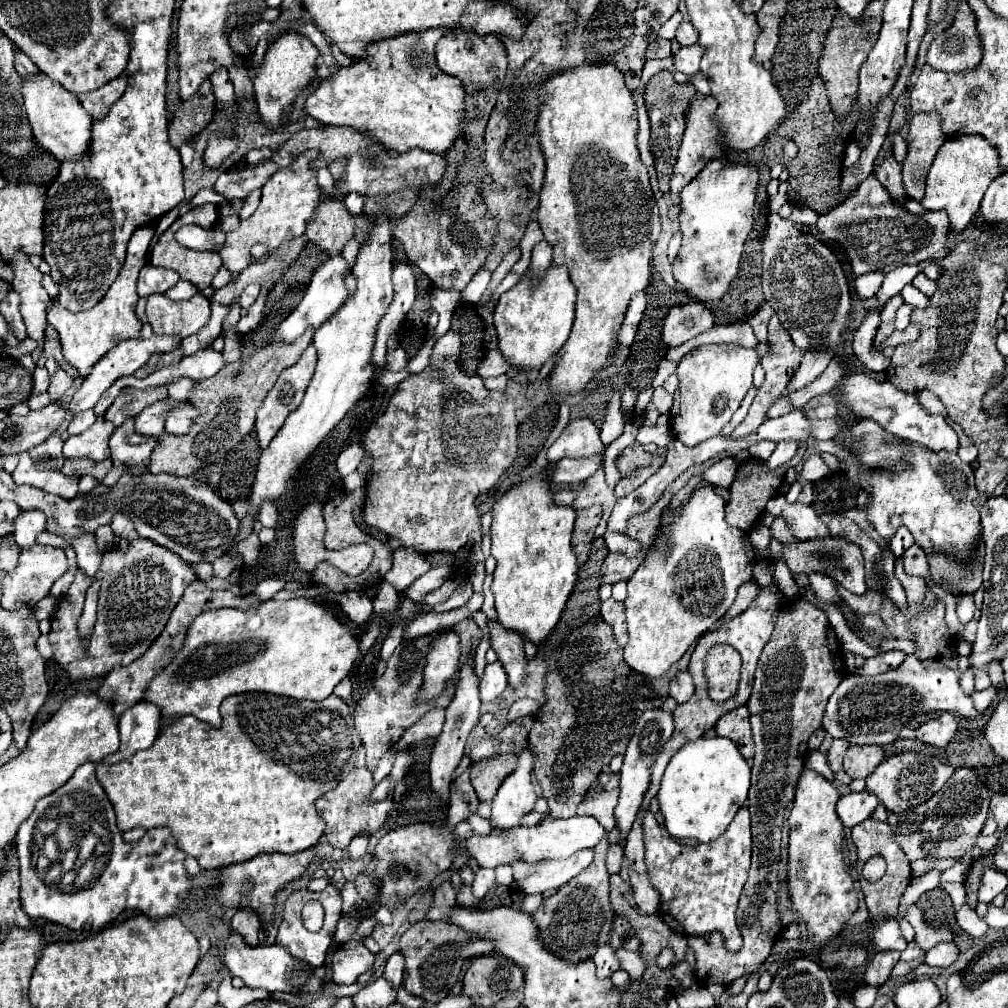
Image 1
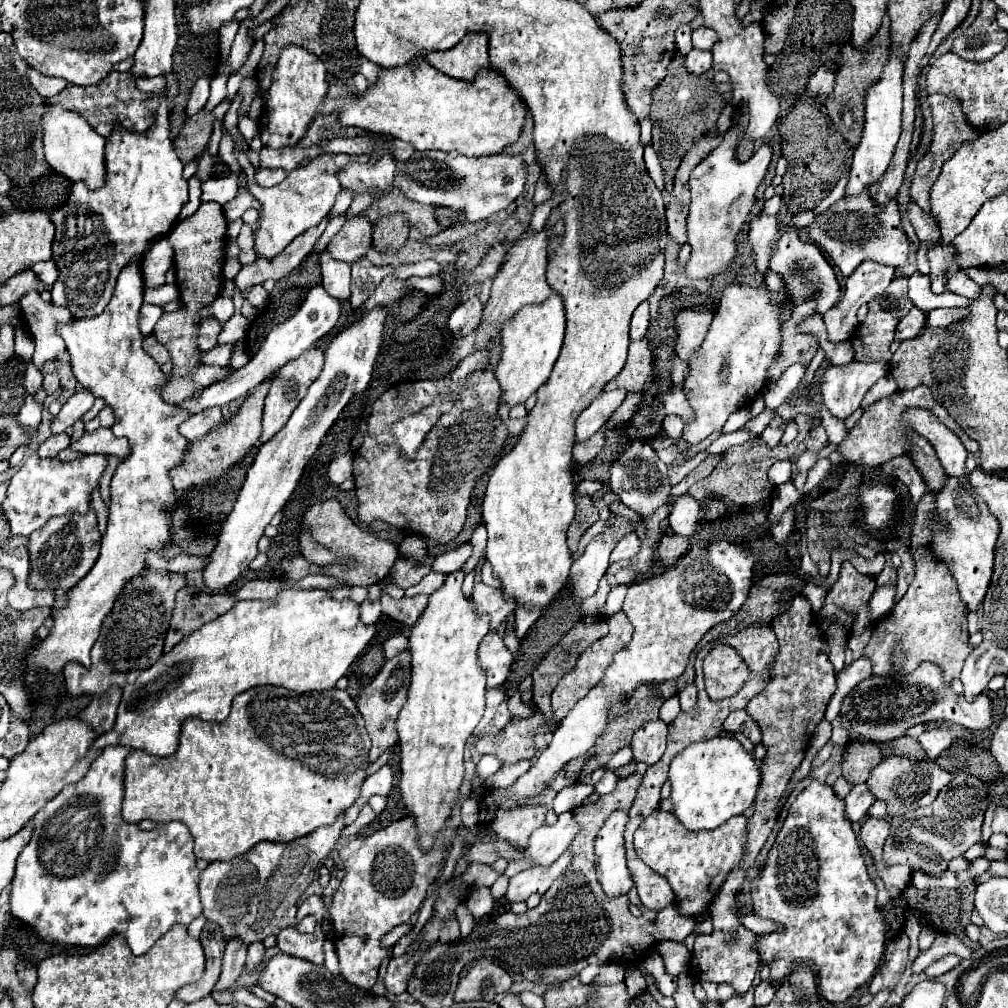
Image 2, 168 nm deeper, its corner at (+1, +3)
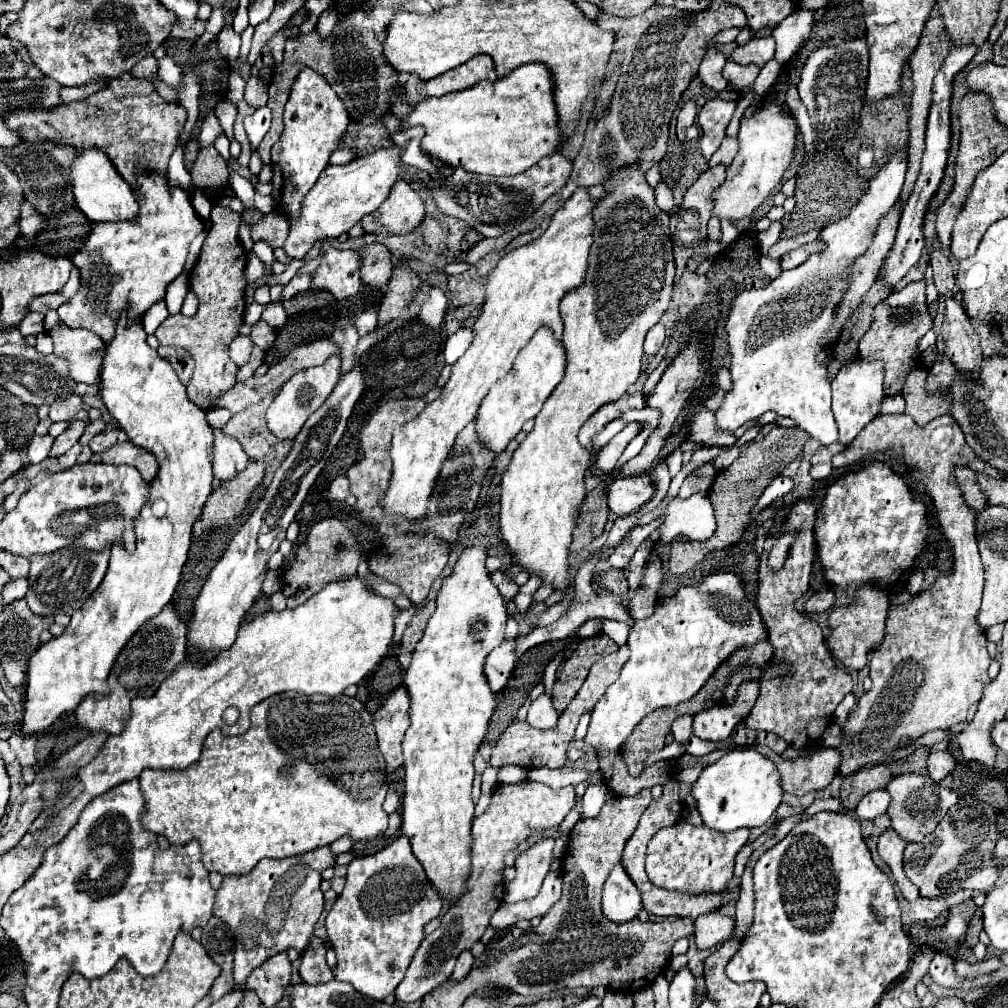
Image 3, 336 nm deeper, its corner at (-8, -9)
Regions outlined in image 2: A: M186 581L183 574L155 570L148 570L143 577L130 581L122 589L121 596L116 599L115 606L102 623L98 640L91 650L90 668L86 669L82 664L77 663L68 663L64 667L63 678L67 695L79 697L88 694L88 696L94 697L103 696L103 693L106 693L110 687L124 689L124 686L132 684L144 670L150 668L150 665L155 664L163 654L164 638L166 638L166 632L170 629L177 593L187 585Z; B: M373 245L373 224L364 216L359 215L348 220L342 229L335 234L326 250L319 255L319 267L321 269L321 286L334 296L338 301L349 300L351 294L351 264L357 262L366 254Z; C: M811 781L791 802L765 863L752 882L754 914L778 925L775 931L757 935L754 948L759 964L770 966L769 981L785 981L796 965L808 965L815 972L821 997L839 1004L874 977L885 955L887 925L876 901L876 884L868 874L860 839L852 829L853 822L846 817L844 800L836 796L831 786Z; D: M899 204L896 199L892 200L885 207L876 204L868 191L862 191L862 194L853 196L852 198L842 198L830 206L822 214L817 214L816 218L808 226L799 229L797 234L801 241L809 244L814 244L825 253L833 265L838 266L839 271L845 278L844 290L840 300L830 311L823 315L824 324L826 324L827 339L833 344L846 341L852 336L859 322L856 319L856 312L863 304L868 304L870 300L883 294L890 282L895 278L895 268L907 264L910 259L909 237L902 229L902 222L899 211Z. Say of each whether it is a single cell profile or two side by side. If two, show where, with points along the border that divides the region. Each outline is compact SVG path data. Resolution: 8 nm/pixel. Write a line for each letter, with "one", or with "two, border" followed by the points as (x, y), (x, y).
A: one
B: two, border (325, 251), (338, 259), (350, 265)
C: one
D: two, border (894, 268), (891, 265), (880, 263), (874, 259), (864, 259), (845, 278)

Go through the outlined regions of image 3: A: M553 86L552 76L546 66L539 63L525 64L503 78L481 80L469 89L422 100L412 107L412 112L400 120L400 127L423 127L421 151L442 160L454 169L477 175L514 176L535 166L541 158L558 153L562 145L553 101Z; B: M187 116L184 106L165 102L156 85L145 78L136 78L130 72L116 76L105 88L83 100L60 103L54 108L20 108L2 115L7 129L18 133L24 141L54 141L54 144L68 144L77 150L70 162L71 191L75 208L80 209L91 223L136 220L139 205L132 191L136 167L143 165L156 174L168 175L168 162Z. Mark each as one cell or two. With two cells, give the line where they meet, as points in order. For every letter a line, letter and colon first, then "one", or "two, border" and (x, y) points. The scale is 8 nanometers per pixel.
A: one
B: two, border (77, 150), (88, 145), (99, 147), (109, 158), (116, 171), (132, 186)

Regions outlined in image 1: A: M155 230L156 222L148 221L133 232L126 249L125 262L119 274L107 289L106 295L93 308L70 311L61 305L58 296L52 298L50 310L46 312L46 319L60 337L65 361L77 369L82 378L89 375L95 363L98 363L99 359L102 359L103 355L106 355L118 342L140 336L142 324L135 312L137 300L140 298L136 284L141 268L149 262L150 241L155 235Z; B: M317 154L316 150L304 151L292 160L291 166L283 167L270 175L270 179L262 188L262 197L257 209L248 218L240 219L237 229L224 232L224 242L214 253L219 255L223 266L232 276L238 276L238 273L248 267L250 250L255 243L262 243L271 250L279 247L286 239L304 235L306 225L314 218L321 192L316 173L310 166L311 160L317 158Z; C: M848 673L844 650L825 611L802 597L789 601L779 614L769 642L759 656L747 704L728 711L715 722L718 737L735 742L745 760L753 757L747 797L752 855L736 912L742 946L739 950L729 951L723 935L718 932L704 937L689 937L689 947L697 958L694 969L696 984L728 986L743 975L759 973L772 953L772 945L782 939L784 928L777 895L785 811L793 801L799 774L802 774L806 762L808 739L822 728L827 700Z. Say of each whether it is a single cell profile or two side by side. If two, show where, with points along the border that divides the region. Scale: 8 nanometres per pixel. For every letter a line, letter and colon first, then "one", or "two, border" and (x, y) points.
A: one
B: one
C: two, border (746, 705), (753, 741), (753, 757)

